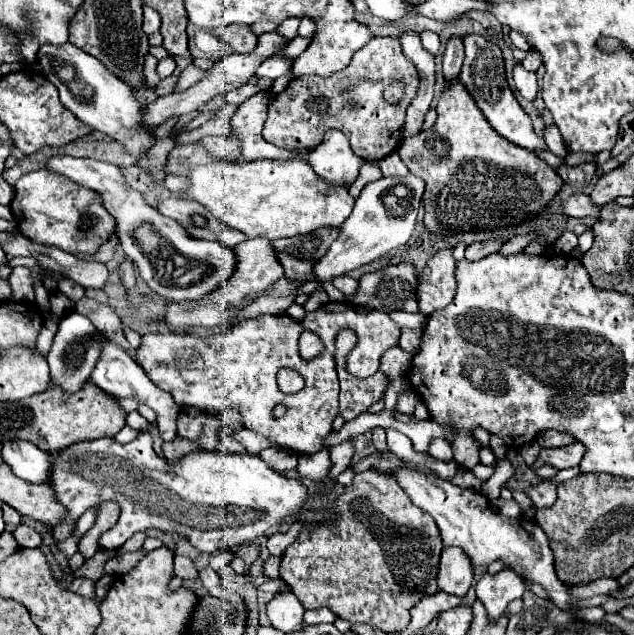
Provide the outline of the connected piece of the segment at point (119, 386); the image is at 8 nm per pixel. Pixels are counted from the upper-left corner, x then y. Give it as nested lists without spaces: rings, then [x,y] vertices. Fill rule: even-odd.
[[[107,342],[103,346],[101,358],[99,358],[99,362],[97,362],[91,378],[93,378],[95,386],[99,386],[103,392],[107,392],[109,396],[113,396],[117,400],[121,400],[121,398],[133,398],[135,396],[139,404],[145,404],[145,406],[153,408],[157,412],[156,425],[164,442],[172,441],[177,436],[179,406],[173,402],[173,396],[165,394],[165,390],[153,386],[153,382],[149,382],[147,374],[141,370],[141,366],[137,366],[133,362],[133,358],[121,346],[115,346],[111,342]]]

